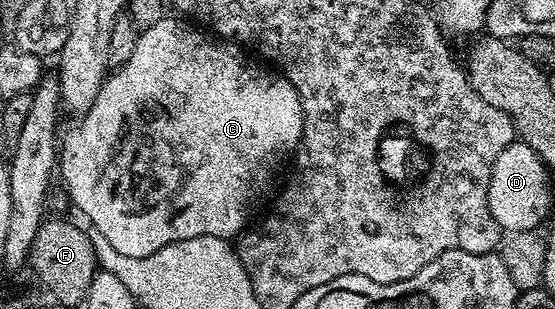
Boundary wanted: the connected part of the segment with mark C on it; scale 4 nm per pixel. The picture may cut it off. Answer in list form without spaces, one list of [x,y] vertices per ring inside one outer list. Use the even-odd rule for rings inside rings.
[[[161,19],[155,26],[138,35],[135,54],[131,54],[131,58],[127,58],[123,67],[116,69],[101,85],[93,105],[78,119],[81,121],[70,130],[69,137],[66,140],[64,137],[63,151],[59,156],[59,180],[65,183],[74,206],[97,227],[96,235],[98,237],[101,235],[100,239],[104,243],[115,246],[115,250],[125,252],[128,256],[153,254],[155,250],[171,242],[196,236],[210,236],[212,232],[231,232],[235,236],[241,229],[243,210],[247,210],[249,203],[257,197],[259,186],[265,185],[267,170],[280,167],[275,155],[291,152],[290,145],[297,141],[299,123],[305,119],[299,94],[284,76],[280,74],[272,76],[267,69],[252,64],[241,53],[243,48],[240,43],[230,42],[225,38],[214,39],[200,27],[181,20]]]

